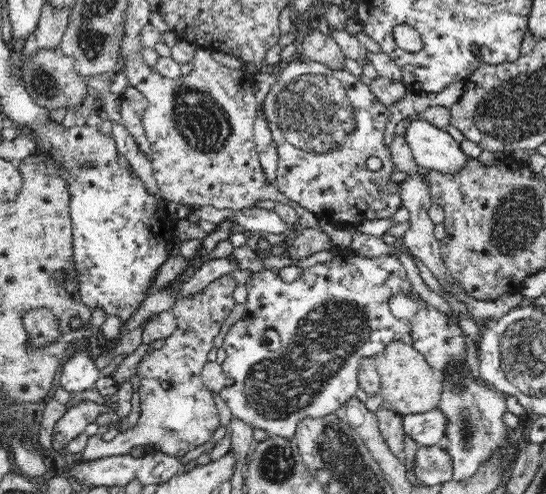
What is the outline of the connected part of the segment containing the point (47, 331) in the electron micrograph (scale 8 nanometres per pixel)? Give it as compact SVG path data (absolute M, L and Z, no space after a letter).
M46 307L25 311L21 320L29 336L28 347L31 350L40 350L63 337L58 317Z

